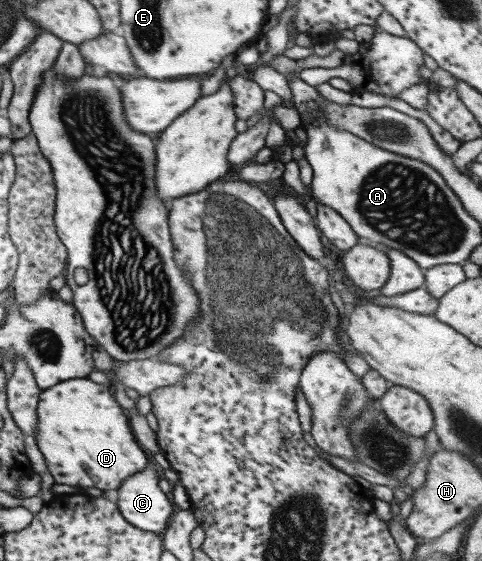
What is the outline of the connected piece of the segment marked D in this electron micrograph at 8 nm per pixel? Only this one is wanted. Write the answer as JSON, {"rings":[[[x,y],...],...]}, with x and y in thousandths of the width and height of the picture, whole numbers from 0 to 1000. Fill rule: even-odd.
{"rings":[[[187,674],[127,679],[85,695],[71,783],[112,861],[168,875],[187,868],[218,877],[249,870],[266,850],[303,834],[303,806],[282,786],[253,725],[228,701],[234,701],[230,686],[203,684]]]}

